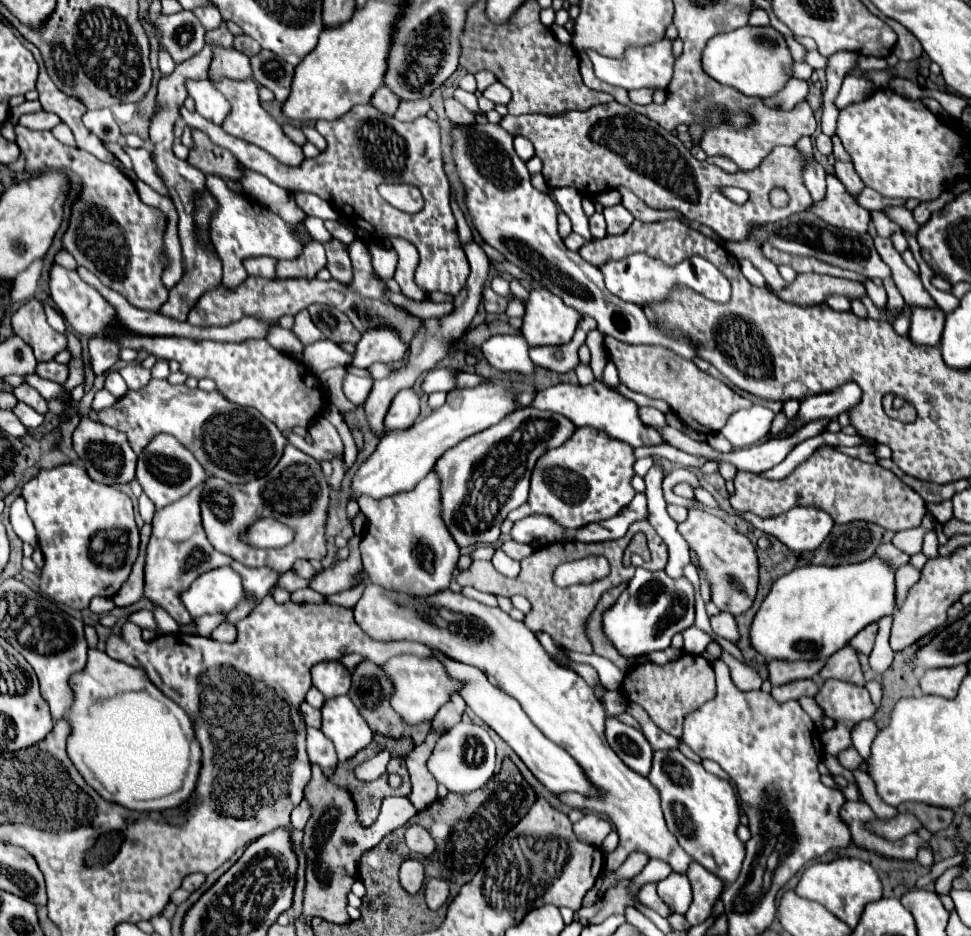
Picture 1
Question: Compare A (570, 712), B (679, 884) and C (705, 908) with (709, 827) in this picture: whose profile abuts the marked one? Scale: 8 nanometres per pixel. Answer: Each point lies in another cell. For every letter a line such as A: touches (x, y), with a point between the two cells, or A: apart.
A: touches (665, 820)
B: apart
C: touches (710, 871)

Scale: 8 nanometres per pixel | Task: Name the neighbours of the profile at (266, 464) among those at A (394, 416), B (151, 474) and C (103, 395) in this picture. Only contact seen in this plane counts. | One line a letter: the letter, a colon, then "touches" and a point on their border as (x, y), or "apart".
A: apart
B: touches (182, 444)
C: touches (107, 407)

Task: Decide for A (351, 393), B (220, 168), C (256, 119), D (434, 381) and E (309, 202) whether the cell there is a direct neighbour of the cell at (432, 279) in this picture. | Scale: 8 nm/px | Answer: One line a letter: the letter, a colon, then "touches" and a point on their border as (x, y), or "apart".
A: apart
B: touches (216, 143)
C: touches (261, 149)
D: apart
E: touches (321, 199)

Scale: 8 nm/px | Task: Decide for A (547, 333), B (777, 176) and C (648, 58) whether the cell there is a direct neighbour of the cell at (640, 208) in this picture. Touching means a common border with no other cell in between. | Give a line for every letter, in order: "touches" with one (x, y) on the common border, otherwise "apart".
A: apart
B: touches (645, 203)
C: apart

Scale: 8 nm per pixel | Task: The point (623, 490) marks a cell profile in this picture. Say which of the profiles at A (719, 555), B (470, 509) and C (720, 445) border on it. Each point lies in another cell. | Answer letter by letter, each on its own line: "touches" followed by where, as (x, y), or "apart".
A: apart
B: touches (534, 467)
C: apart

